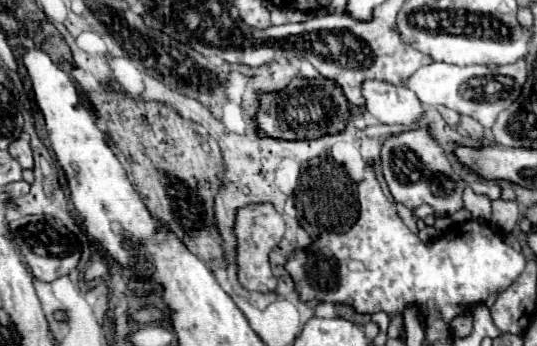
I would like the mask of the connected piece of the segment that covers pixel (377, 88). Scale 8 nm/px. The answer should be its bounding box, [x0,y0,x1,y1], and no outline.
[363,81,427,125]

